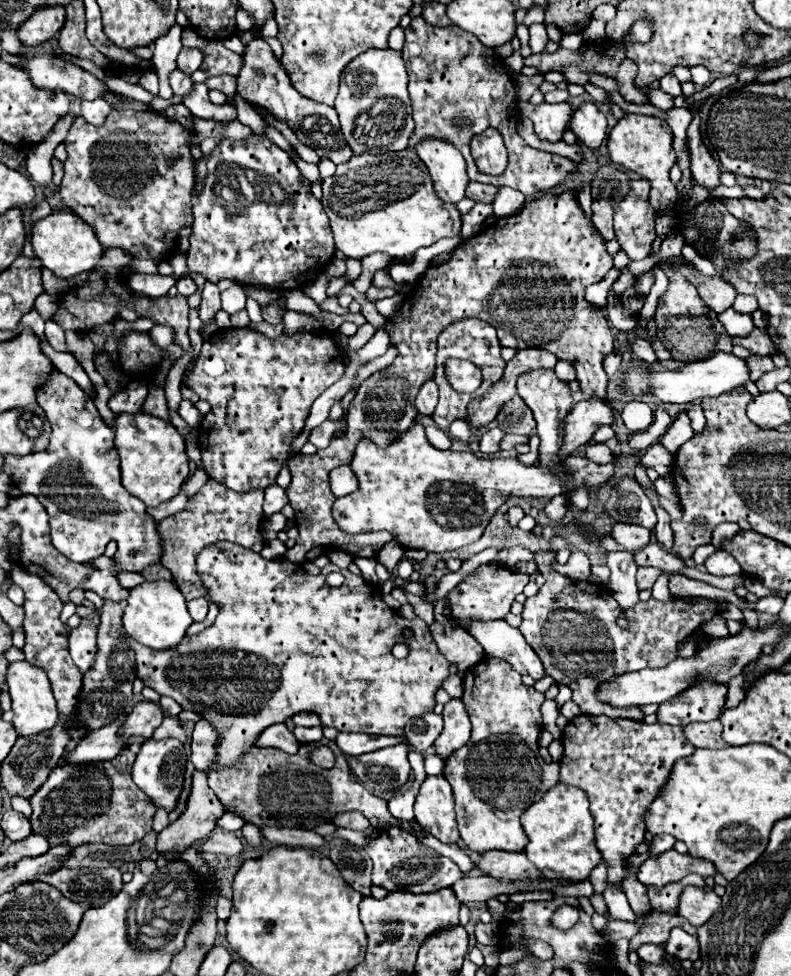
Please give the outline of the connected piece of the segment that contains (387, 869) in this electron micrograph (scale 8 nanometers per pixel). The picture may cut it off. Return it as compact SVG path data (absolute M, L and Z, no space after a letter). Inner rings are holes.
M399 826L379 830L377 836L365 846L365 852L373 860L373 884L389 892L393 890L403 890L413 894L435 892L441 888L451 888L457 880L463 878L463 872L457 868L453 860L439 856L437 852L421 844L411 832L401 830Z

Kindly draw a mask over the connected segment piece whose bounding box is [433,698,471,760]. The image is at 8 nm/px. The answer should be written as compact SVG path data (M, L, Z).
M453 698L451 702L445 704L443 720L445 720L445 728L443 728L441 736L435 740L433 746L435 746L437 756L447 760L457 748L461 748L469 742L471 722L469 722L465 704L457 698Z

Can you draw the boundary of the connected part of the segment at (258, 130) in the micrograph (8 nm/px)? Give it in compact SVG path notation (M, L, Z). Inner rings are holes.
M235 96L235 98L233 98L233 106L235 106L235 110L237 110L237 120L239 120L241 124L247 124L247 126L253 130L253 134L263 136L263 130L265 130L267 124L259 120L259 116L253 112L253 108L249 106L249 102L247 102L245 98L241 98L241 96Z

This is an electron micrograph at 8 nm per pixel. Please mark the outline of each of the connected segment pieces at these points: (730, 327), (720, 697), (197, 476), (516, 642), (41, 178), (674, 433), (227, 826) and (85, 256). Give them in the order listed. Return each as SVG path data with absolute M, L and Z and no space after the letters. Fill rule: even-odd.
M733 308L725 310L723 314L719 314L719 322L725 326L725 330L727 330L727 334L731 338L749 336L749 332L755 328L751 314L741 314L741 312L733 310Z
M695 684L673 700L659 706L657 718L663 724L687 726L693 722L717 720L725 706L725 688L717 684Z
M195 470L195 474L183 484L183 490L185 490L185 494L187 494L187 498L191 498L191 496L195 496L197 494L197 490L201 490L201 486L207 482L209 478L205 476L205 472L203 470Z
M493 620L487 624L473 622L469 632L483 646L489 658L501 658L519 674L529 674L533 680L541 680L545 676L539 656L525 642L521 632L511 628L505 620Z
M67 112L53 126L53 132L49 132L49 136L45 136L45 140L41 140L41 144L35 144L35 146L27 149L26 170L36 184L44 187L51 186L53 177L51 158L53 158L55 148L65 140L73 120L75 120L75 112Z
M681 414L669 428L667 432L663 434L661 438L661 444L675 456L677 454L677 448L681 448L681 444L685 444L685 440L689 440L693 436L693 430L691 430L691 420L687 414Z
M225 812L225 816L221 816L221 820L217 822L223 830L231 830L231 832L237 832L245 826L245 820L233 812Z
M69 210L53 212L47 218L35 222L31 232L31 242L35 256L41 260L41 264L51 272L55 272L59 278L69 278L93 270L103 254L103 246L99 244L95 230Z

